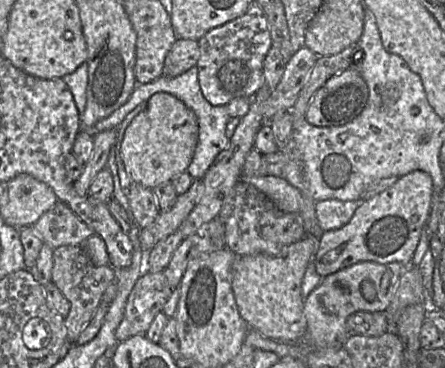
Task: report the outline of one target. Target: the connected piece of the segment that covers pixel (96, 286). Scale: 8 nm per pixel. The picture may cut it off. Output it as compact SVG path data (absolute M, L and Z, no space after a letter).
M66 245L53 251L51 279L69 302L70 311L64 318L64 324L67 339L74 344L95 314L108 285L114 281L114 268L111 265L96 266L79 245Z

